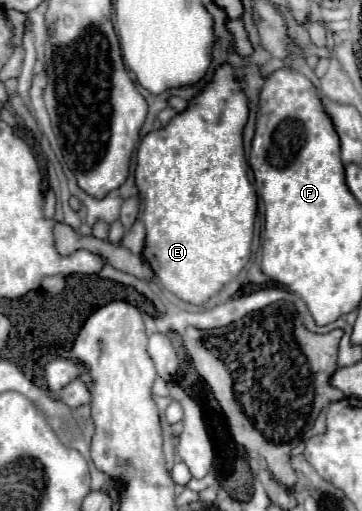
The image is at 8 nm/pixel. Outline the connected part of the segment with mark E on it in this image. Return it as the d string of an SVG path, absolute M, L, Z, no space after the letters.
M220 64L212 80L196 94L188 108L176 114L156 134L146 134L136 152L136 188L142 198L142 222L146 226L144 258L166 290L190 304L204 304L224 284L234 280L250 258L256 218L256 192L248 182L244 156L244 126L250 106L232 64Z

